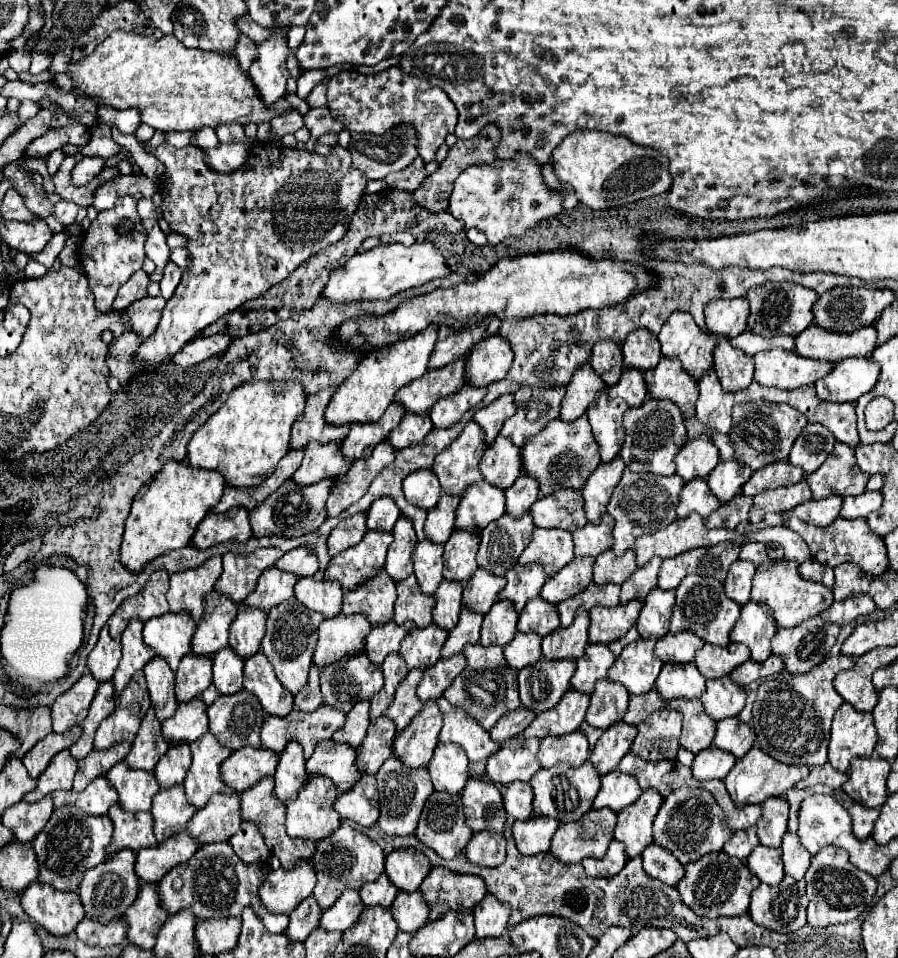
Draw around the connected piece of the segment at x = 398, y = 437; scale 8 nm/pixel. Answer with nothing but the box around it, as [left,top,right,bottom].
[389,412,433,450]

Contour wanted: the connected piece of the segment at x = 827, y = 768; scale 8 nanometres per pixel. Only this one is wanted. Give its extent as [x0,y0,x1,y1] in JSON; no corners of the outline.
[797,762,849,790]

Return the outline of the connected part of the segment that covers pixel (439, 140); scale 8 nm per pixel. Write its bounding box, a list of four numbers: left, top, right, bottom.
[327,66,457,164]

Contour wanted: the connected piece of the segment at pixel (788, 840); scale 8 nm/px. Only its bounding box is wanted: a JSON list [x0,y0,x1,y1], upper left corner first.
[781,832,811,880]

